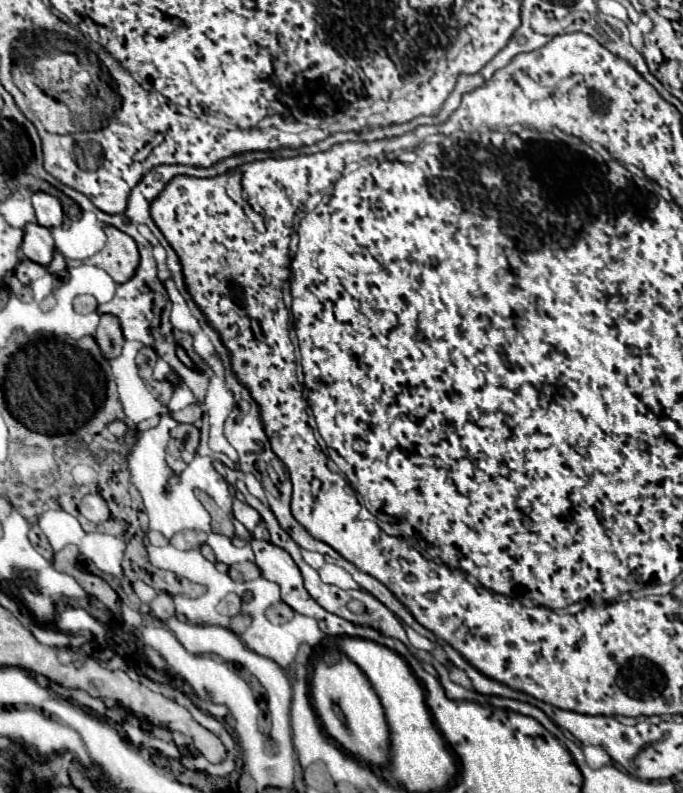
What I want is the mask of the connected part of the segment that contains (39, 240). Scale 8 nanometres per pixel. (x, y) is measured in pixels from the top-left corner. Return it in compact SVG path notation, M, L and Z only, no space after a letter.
M28 223L24 229L22 253L26 255L26 259L48 267L54 255L54 239L52 239L50 229L38 223Z

